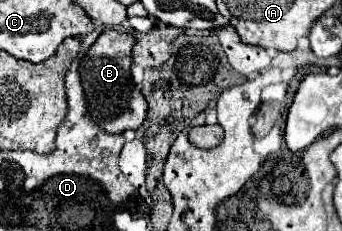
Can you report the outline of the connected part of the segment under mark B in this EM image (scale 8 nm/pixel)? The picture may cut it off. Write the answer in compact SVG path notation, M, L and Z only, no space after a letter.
M107 29L99 35L95 45L81 59L79 73L83 79L91 115L107 133L123 133L127 129L139 129L147 117L147 101L131 79L133 47L135 47L133 35Z

